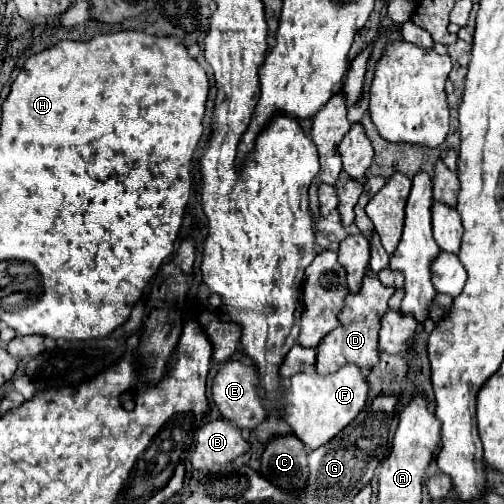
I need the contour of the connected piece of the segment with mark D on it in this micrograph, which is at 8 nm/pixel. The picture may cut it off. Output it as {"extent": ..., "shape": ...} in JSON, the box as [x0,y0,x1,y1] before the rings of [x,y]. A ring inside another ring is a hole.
{"extent":[317,270,395,374],"shape":[[[371,270],[367,272],[367,276],[363,276],[359,292],[357,294],[349,292],[343,302],[343,308],[339,312],[339,326],[333,332],[329,332],[317,346],[317,372],[333,374],[345,362],[359,362],[363,370],[371,370],[379,362],[377,350],[379,324],[383,314],[387,312],[387,300],[393,296],[393,292],[395,288],[381,284],[377,274],[373,274]]]}

